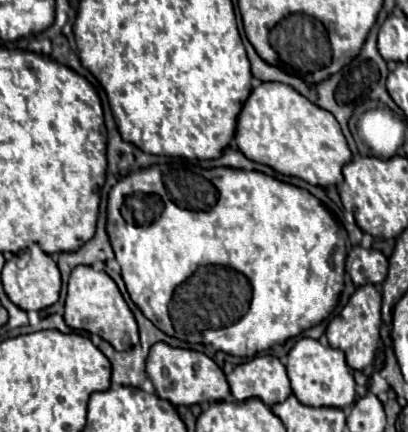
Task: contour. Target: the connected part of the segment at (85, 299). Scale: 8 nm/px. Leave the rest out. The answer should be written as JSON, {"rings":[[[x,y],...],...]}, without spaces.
{"rings":[[[78,266],[70,274],[64,320],[72,330],[84,330],[84,332],[102,336],[118,352],[130,350],[138,344],[136,320],[134,320],[128,304],[124,302],[116,282],[106,272],[98,272],[94,268]]]}

